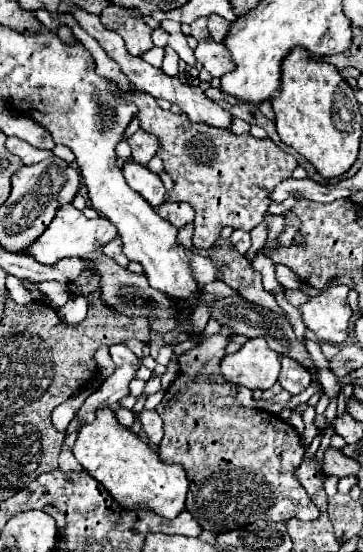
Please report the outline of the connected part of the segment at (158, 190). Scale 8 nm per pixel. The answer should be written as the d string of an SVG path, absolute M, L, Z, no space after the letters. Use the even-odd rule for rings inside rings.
M132 158L124 164L122 170L124 170L124 178L126 178L128 186L132 190L136 190L138 194L142 194L154 208L164 202L166 190L164 190L164 184L158 174L154 174L150 168L138 164Z

